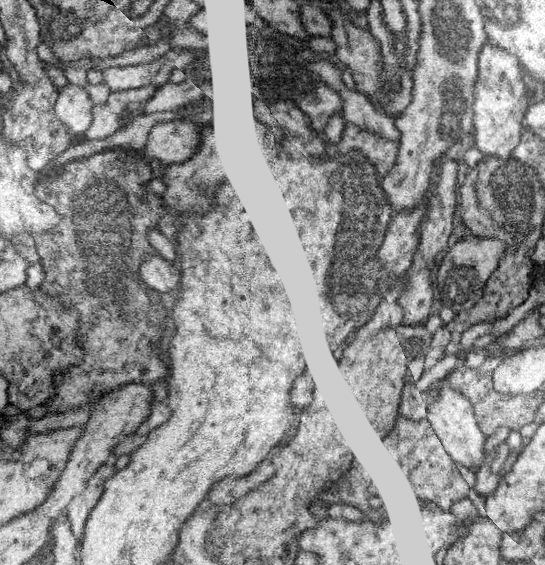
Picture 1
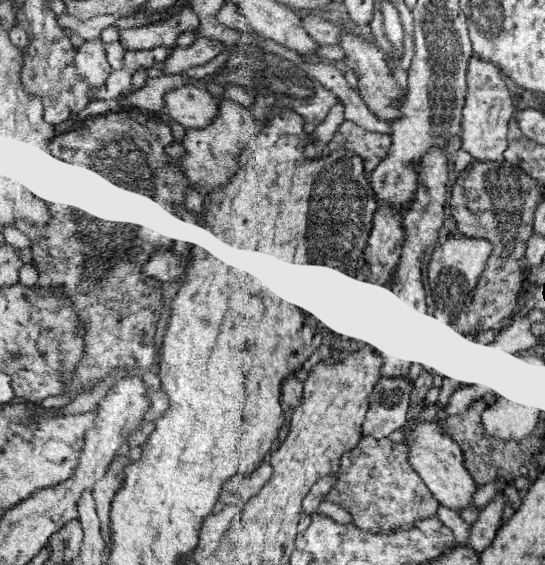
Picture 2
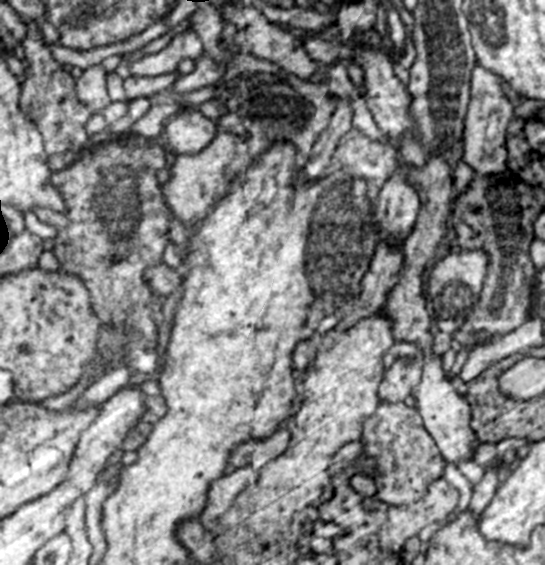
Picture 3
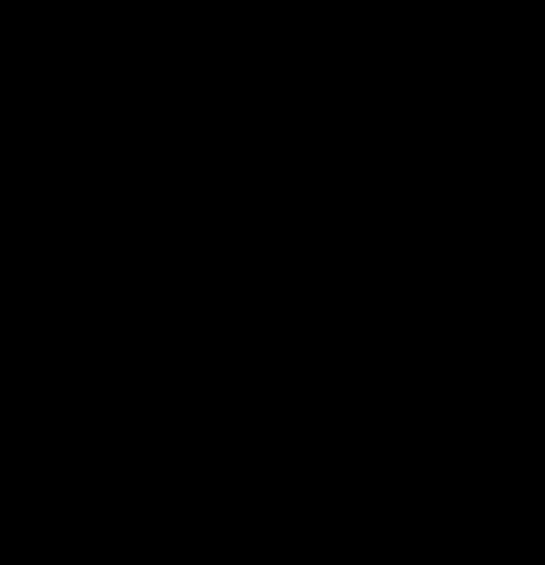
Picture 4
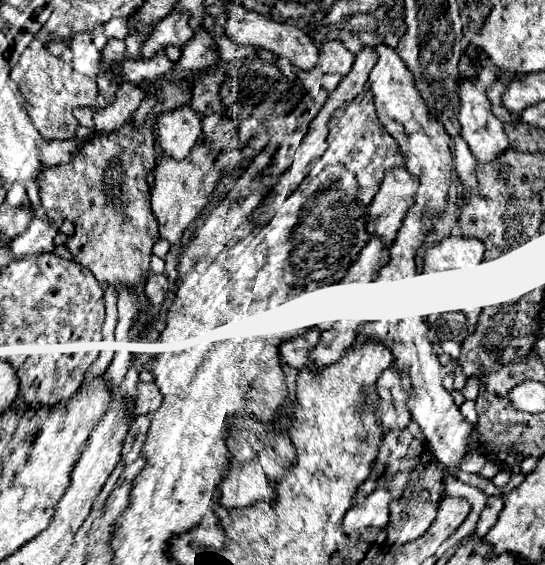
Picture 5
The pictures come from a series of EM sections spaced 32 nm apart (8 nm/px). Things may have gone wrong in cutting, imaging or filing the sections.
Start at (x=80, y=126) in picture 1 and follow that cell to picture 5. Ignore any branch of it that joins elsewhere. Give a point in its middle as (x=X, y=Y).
(x=87, y=58)

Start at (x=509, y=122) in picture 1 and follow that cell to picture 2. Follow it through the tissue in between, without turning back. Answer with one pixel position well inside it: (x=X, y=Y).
(x=489, y=108)

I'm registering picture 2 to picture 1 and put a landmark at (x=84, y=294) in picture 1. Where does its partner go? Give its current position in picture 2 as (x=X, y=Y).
(x=76, y=293)

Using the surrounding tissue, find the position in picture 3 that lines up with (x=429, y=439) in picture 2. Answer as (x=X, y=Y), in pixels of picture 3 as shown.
(x=443, y=401)

